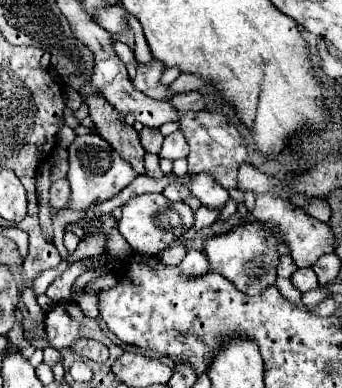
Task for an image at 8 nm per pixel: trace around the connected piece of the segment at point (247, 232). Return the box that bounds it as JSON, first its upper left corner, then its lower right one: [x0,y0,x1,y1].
[204,222,278,296]

